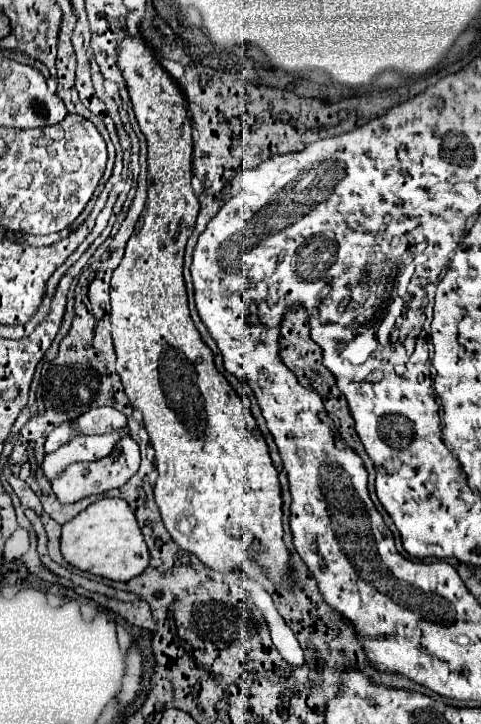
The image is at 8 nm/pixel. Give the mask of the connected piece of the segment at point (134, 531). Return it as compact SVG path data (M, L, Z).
M100 498L62 526L62 556L72 566L90 574L128 582L150 564L150 552L134 512L122 498Z

